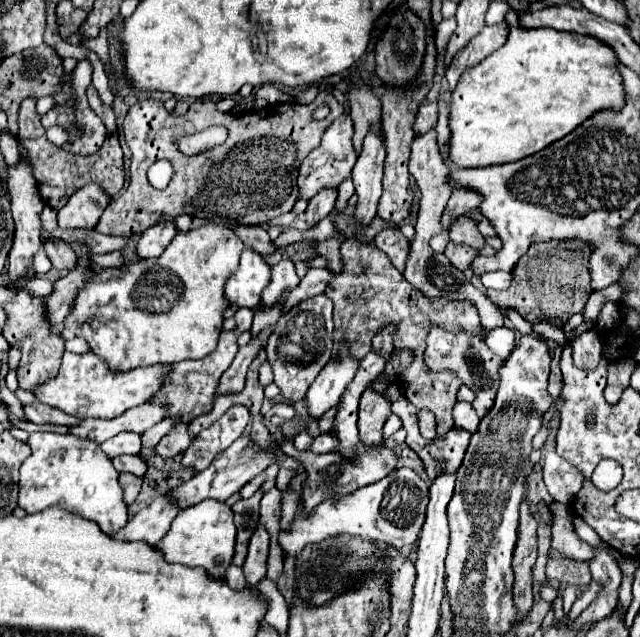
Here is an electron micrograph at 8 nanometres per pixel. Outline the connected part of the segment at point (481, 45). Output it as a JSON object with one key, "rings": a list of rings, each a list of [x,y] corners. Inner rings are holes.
{"rings":[[[497,24],[497,26],[485,26],[465,48],[461,48],[451,64],[447,66],[447,80],[449,80],[449,88],[453,90],[455,84],[459,82],[459,76],[465,72],[465,68],[479,64],[481,58],[489,56],[491,52],[495,52],[497,48],[501,48],[505,44],[509,36],[509,26],[507,24]]]}

